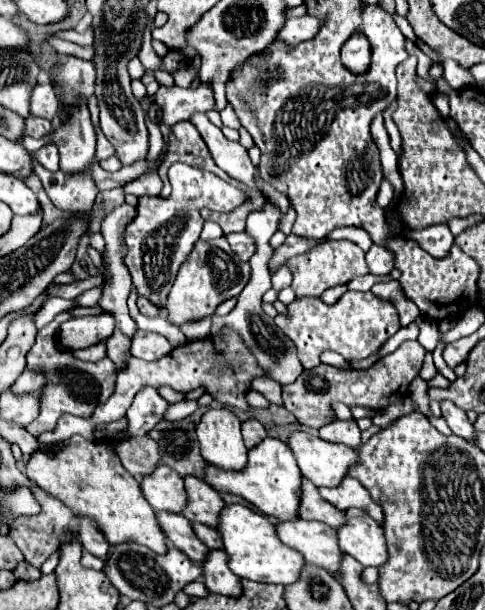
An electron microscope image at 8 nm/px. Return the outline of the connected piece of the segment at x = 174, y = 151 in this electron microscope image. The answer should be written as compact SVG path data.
M190 121L176 123L176 131L172 131L172 137L168 137L168 149L162 155L162 161L160 161L160 167L158 167L158 175L164 181L164 187L162 187L162 193L160 193L162 197L168 197L168 193L170 193L170 183L168 183L168 177L166 177L166 171L172 165L172 161L182 161L182 163L186 163L190 167L212 171L218 177L222 177L224 181L232 183L234 187L238 187L242 191L248 191L248 187L244 187L242 183L234 181L232 177L228 177L212 161L212 155L208 153L208 147L204 145L204 139L200 137L198 129Z

